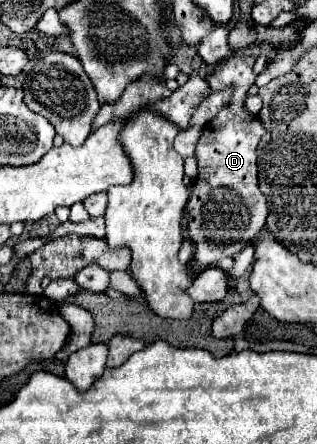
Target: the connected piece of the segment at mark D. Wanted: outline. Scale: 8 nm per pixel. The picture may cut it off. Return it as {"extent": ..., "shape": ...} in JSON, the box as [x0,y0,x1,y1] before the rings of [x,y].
{"extent":[187,54,267,274],"shape":[[[233,54],[219,62],[207,82],[211,90],[223,90],[233,84],[233,100],[225,106],[205,128],[197,142],[195,158],[199,174],[193,184],[191,198],[187,202],[187,234],[195,246],[195,256],[189,262],[191,274],[199,274],[205,268],[217,266],[225,256],[239,254],[253,238],[265,230],[267,198],[259,190],[257,182],[257,144],[263,136],[263,126],[257,116],[243,108],[249,86],[255,82],[253,56]]]}

